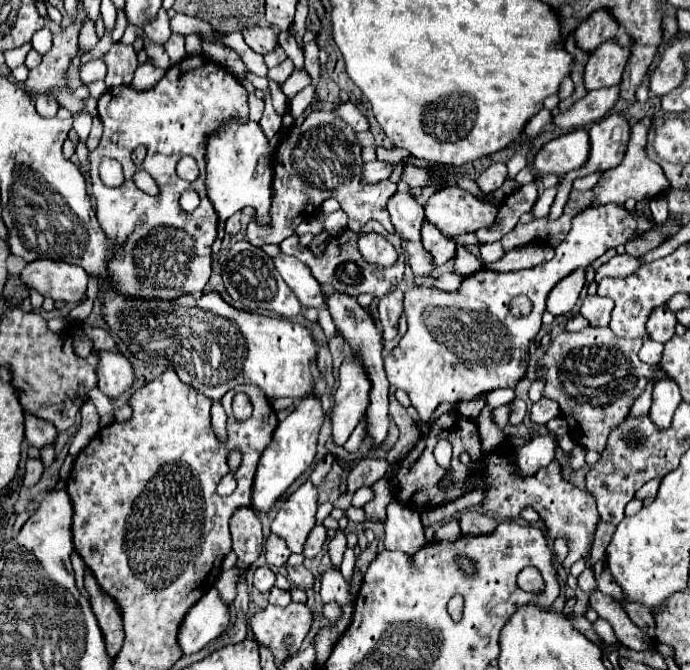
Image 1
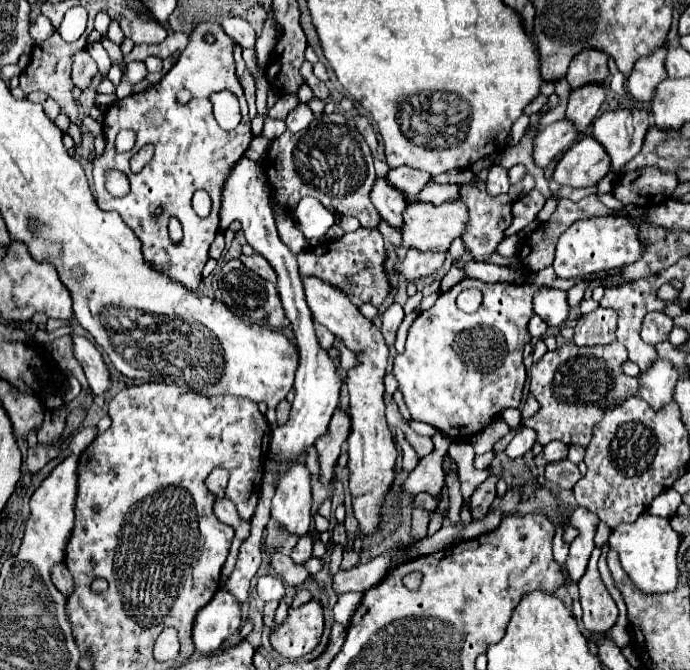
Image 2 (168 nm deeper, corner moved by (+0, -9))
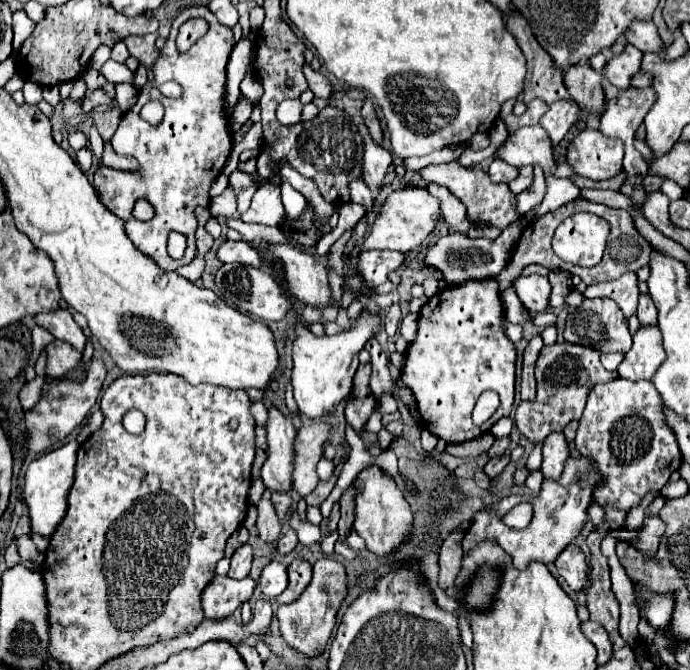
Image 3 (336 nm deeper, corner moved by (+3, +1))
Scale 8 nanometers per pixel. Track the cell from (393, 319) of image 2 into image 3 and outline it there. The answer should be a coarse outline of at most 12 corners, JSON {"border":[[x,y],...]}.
{"border":[[393,304],[383,318],[387,336],[399,330],[401,310]]}

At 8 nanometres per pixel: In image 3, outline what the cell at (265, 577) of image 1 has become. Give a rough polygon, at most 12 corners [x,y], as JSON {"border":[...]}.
{"border":[[269,562],[259,578],[267,598],[287,588],[287,568]]}

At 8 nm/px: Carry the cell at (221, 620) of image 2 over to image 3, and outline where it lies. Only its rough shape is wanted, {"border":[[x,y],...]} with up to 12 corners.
{"border":[[215,576],[203,590],[209,620],[229,618],[253,594],[251,578]]}

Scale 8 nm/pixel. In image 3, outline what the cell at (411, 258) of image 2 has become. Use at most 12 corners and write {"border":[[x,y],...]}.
{"border":[[367,250],[359,272],[371,288],[405,262],[405,252]]}

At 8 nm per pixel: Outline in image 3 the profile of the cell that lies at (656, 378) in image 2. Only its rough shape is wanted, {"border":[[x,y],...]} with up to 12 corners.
{"border":[[641,326],[619,374],[651,380],[667,358],[657,326]]}

